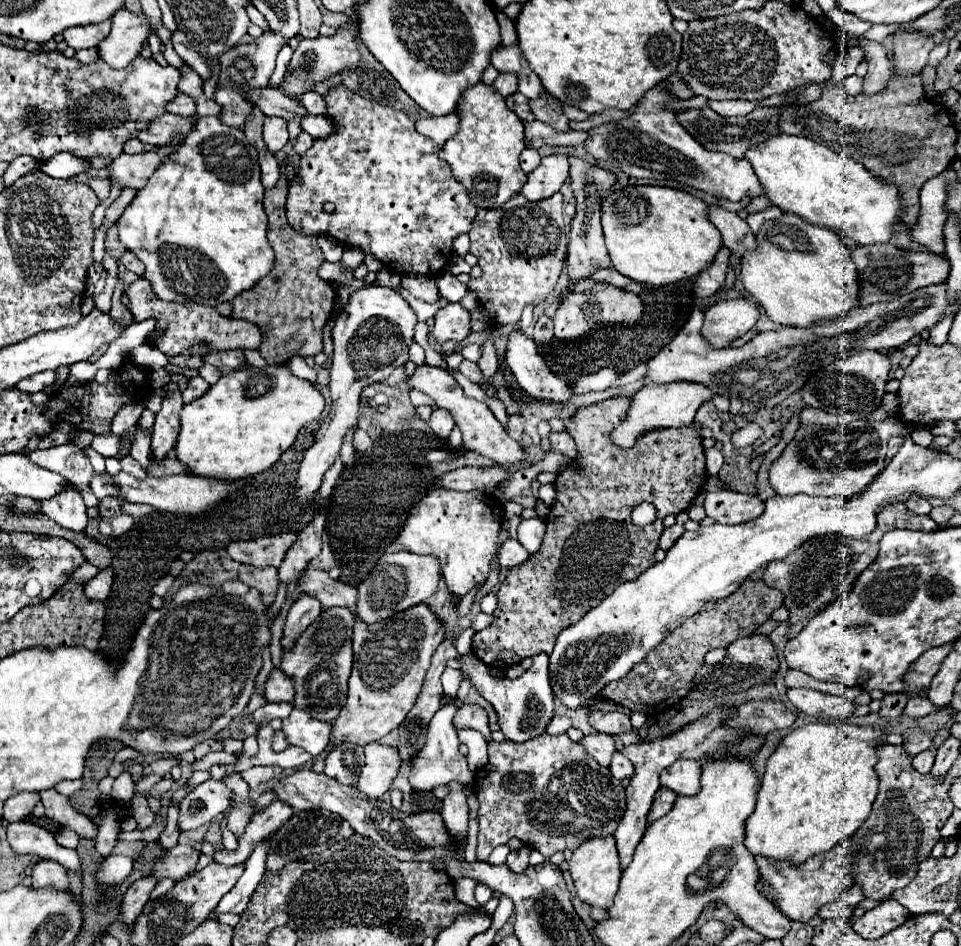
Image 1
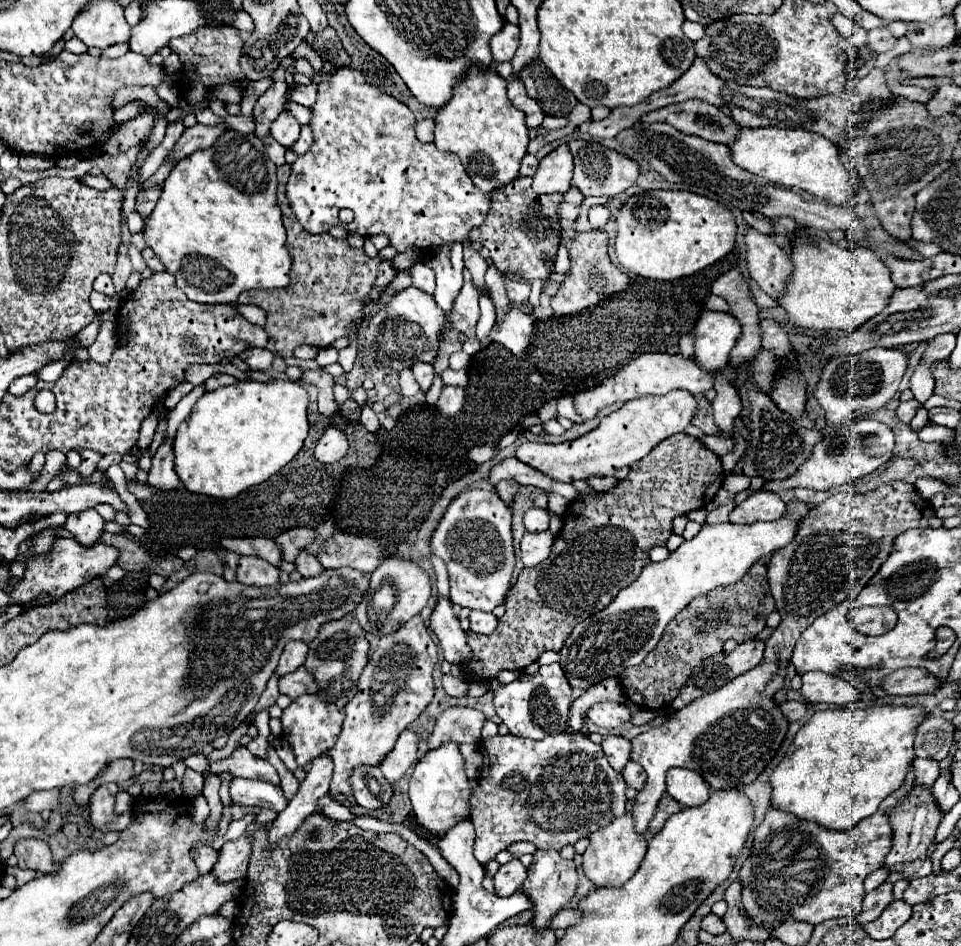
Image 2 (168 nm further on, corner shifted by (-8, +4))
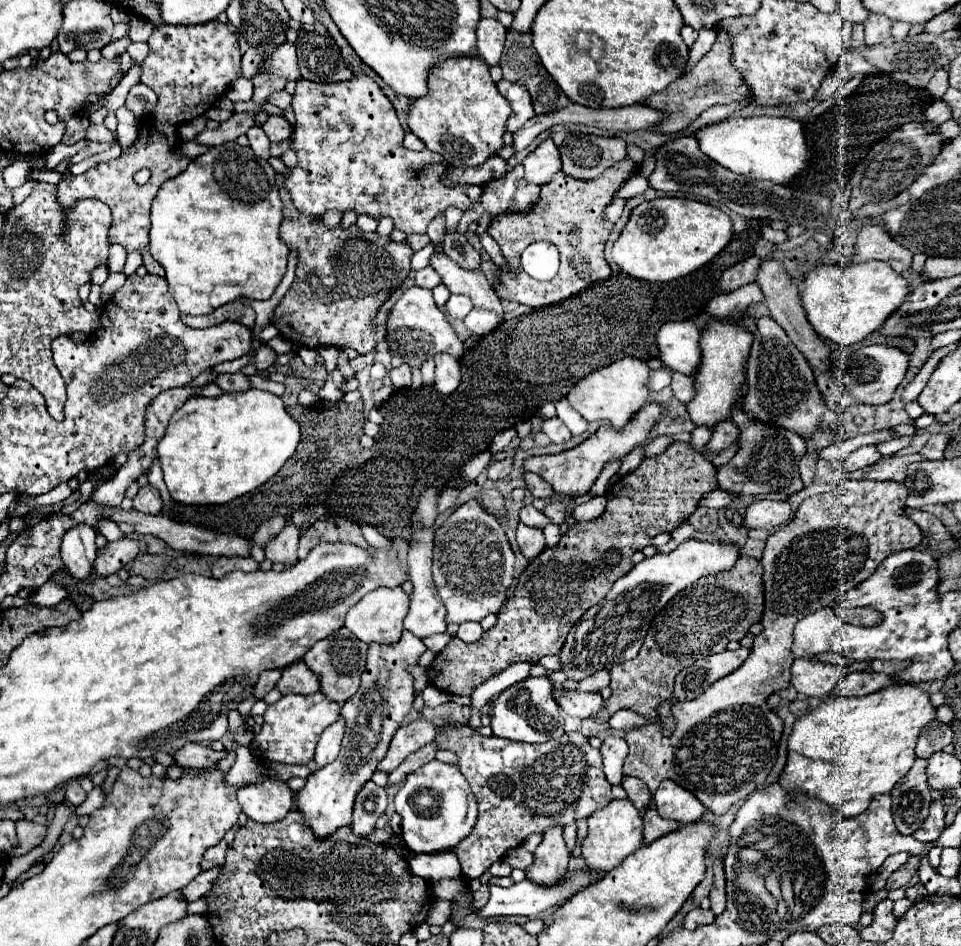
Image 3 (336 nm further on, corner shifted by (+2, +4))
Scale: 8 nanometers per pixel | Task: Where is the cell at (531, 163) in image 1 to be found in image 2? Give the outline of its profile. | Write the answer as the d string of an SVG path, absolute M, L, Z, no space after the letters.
M526 155L522 161L520 161L520 175L528 175L528 177L532 177L534 173L536 173L536 169L538 169L538 159L534 157L534 155Z

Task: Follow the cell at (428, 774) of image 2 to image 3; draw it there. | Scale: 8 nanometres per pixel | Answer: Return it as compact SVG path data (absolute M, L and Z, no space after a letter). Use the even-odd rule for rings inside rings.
M438 759L422 765L412 775L406 777L404 785L400 787L394 799L394 807L396 813L402 817L402 837L414 853L454 849L470 833L478 815L476 799L472 797L468 781L460 773L460 769L456 765L440 763ZM422 789L428 789L436 797L436 809L430 809L430 813L422 813L414 807L414 799L420 795Z

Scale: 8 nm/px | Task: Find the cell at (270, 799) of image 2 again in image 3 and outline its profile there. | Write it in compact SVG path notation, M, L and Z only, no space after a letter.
M268 777L262 783L240 787L236 797L250 819L274 823L290 811L290 805L294 805L294 801L290 803L290 793L292 791L284 781Z

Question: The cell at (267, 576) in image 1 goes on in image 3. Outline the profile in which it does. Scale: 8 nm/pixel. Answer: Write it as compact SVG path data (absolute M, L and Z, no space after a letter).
M218 557L216 563L212 565L212 575L218 579L232 571L254 573L254 571L258 571L258 563L252 557Z

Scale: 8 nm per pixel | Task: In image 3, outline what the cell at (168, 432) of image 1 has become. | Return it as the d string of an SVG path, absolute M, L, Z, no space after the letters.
M144 485L138 495L132 499L134 501L134 509L142 511L142 513L150 513L150 515L158 515L162 509L162 499L160 499L160 491L152 485Z

